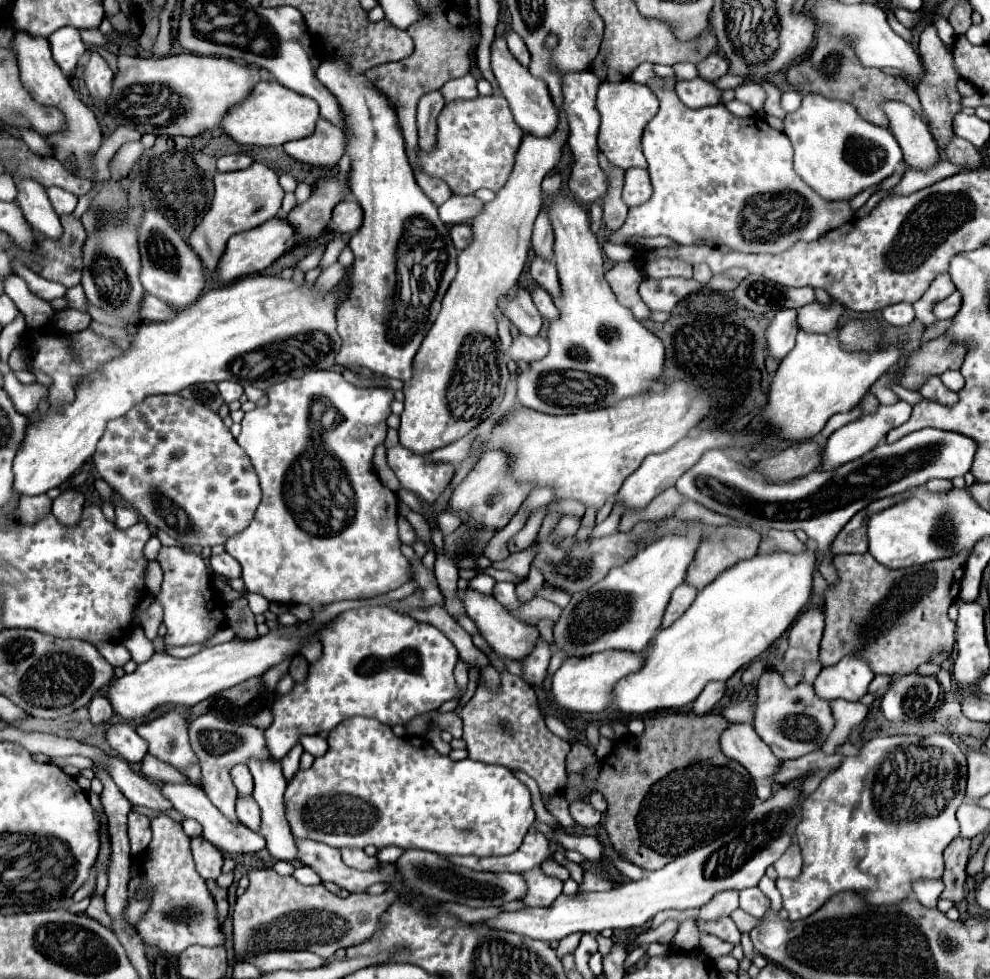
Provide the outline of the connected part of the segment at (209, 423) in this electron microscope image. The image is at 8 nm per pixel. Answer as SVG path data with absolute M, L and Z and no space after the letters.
M152 395L130 413L110 421L92 457L100 477L120 493L148 525L166 531L182 547L224 545L252 521L260 503L258 477L218 413L180 395Z

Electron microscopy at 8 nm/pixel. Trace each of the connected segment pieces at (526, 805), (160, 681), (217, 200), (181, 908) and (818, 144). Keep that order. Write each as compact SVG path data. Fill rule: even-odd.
M352 717L342 721L336 729L330 731L328 735L328 751L326 755L318 757L310 769L300 769L286 787L284 793L284 807L286 807L286 819L290 823L290 831L298 839L312 839L326 843L330 847L360 847L364 849L366 845L374 847L386 847L386 845L396 845L400 849L424 849L424 851L434 851L438 855L476 855L476 857L486 857L486 855L510 855L514 853L528 829L534 825L534 809L532 809L532 799L528 787L506 767L500 765L490 765L482 761L472 761L472 759L462 759L462 761L452 761L450 757L440 755L424 737L394 737L388 725L368 719L368 717Z
M302 623L294 627L278 627L276 631L270 631L266 637L258 637L254 641L232 639L228 643L202 649L200 653L188 659L176 659L176 657L170 657L168 653L154 653L146 663L138 665L138 669L132 675L124 675L122 679L116 679L108 687L104 697L110 701L114 713L120 715L124 721L142 719L150 711L162 705L192 707L222 689L234 687L246 679L262 675L266 669L278 665L286 657L294 657L300 649L302 637L318 635L320 627L322 625L308 629Z
M252 163L248 169L242 169L242 171L216 173L214 187L216 191L214 191L210 211L204 215L202 223L192 231L188 239L190 247L196 251L196 255L200 257L200 261L204 263L208 271L216 269L214 265L218 263L230 235L254 229L262 225L264 221L276 217L284 197L284 191L278 185L278 175L264 163Z
M170 817L152 819L152 843L146 849L142 861L142 873L148 885L154 887L152 905L146 917L136 925L136 931L150 945L156 945L162 953L178 955L190 945L224 945L224 935L216 921L216 907L206 889L202 877L198 877L190 853L190 837L182 831L182 825Z
M802 93L800 109L788 113L784 119L784 133L792 141L794 147L794 171L824 199L828 201L844 201L852 199L866 187L884 181L902 165L902 149L894 135L880 125L864 121L854 105L846 101L834 101L822 97L820 93Z

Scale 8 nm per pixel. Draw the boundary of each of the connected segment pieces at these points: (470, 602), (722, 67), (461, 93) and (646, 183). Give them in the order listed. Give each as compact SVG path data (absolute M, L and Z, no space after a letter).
M466 589L462 593L462 603L464 603L464 609L466 609L466 615L476 623L480 635L486 639L486 643L500 655L508 657L508 659L522 659L526 657L536 639L538 639L538 631L534 625L526 625L524 621L518 621L510 611L506 611L492 595L484 595L484 593L478 593L474 589Z
M716 51L710 53L706 59L702 59L698 65L698 73L706 79L718 79L726 71L728 71L728 61L722 55L718 55Z
M464 75L460 79L452 79L446 85L442 85L440 93L442 93L446 103L456 101L456 99L474 99L474 97L478 97L476 79L472 75Z
M630 168L624 171L622 199L628 207L648 201L650 195L652 195L652 185L646 169Z

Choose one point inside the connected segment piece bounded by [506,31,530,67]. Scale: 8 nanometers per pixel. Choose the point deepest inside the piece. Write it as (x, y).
(515, 44)

